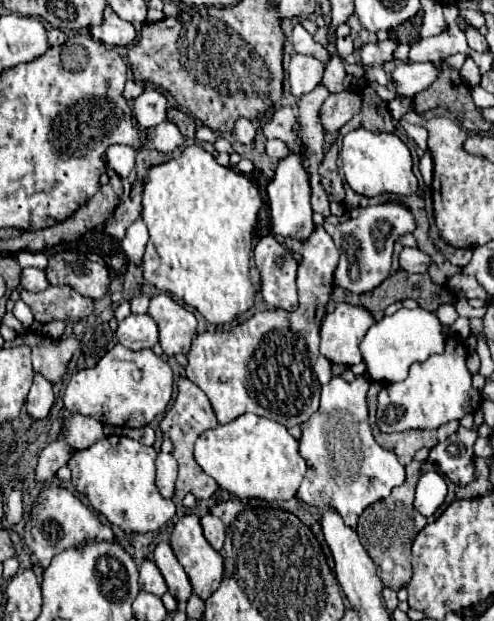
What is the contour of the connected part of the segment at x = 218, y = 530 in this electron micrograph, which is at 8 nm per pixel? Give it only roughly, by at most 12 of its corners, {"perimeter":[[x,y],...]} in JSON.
{"perimeter":[[205,514],[201,518],[203,534],[215,550],[223,548],[223,520]]}

